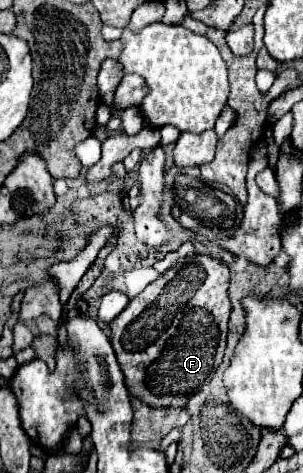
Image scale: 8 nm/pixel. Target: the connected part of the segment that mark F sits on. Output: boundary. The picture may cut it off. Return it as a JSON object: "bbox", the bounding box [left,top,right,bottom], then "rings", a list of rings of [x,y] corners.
{"bbox":[110,255,230,407],"rings":[[[196,255],[194,259],[178,263],[176,269],[164,271],[110,323],[110,341],[124,371],[126,385],[130,393],[136,395],[144,405],[168,407],[180,403],[212,379],[216,367],[222,363],[222,355],[226,349],[230,315],[228,285],[230,269],[224,263],[208,255]]]}

